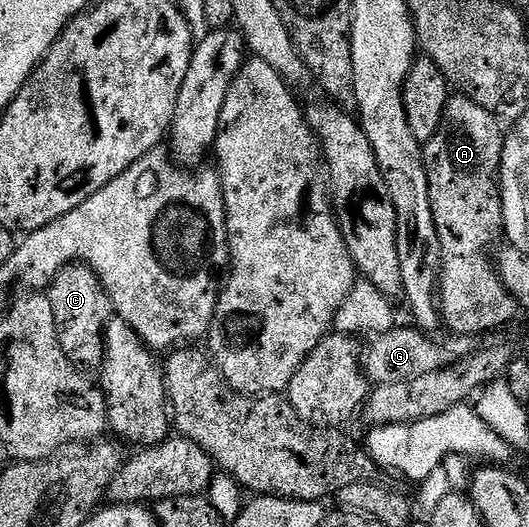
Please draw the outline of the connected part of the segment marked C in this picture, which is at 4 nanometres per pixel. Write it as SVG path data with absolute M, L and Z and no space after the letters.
M68 265L57 273L47 296L53 309L60 346L69 361L83 371L100 370L105 359L104 329L107 322L112 320L115 310L113 301L102 287L97 273L88 265Z

